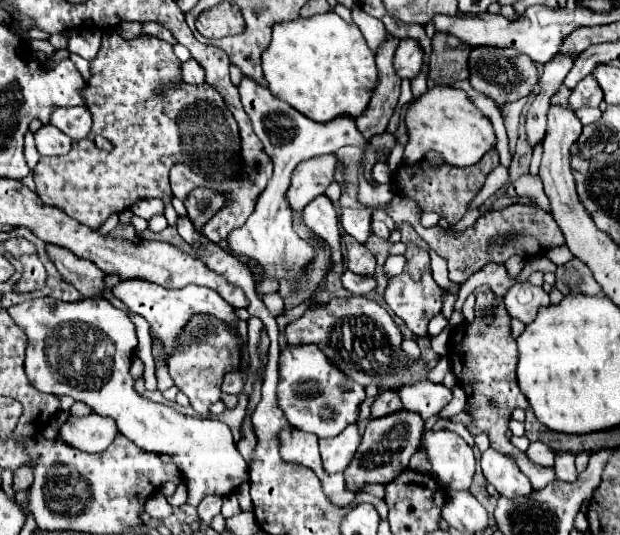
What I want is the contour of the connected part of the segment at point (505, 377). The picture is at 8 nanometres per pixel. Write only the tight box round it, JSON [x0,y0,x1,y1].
[446,290,556,490]

